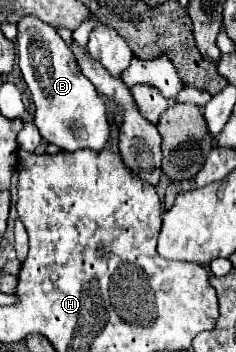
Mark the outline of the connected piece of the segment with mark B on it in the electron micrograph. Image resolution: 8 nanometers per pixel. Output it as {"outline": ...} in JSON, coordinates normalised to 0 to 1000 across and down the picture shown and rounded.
{"outline":[[[97,48],[72,82],[81,196],[148,293],[148,355],[165,378],[267,429],[326,429],[360,418],[436,429],[470,378],[445,293],[394,236],[343,207],[301,139],[233,82],[182,71],[182,60],[148,60],[148,48]]]}

